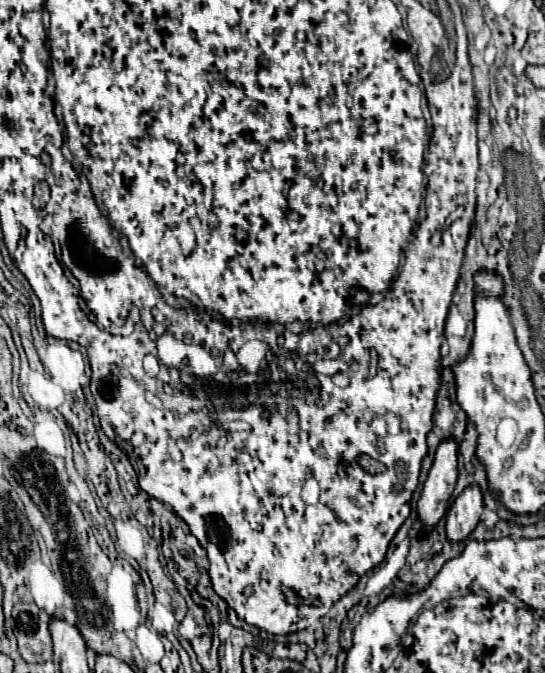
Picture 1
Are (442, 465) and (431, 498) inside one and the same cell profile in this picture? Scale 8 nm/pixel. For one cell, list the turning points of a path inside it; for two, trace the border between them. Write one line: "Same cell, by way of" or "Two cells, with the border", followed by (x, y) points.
Same cell, by way of (439, 482)

